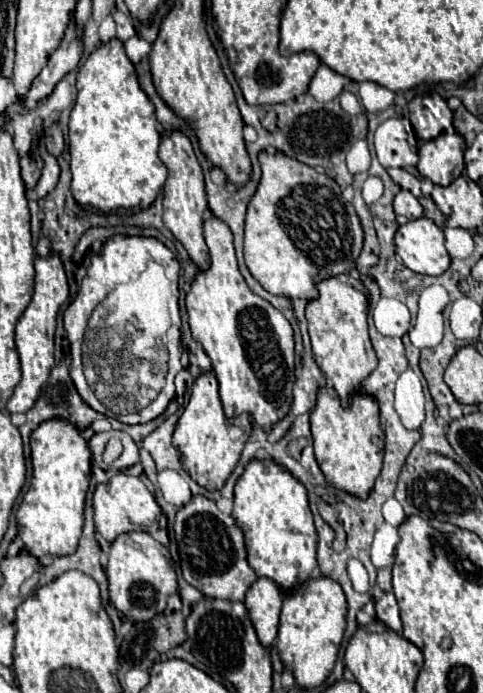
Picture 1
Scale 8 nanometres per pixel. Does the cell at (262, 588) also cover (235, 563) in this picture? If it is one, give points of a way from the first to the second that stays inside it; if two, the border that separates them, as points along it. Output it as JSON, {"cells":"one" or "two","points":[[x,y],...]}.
{"cells":"two","points":[[244,603],[246,594],[248,593],[250,586],[252,586],[252,584],[254,584],[254,582],[256,582],[258,578]]}

